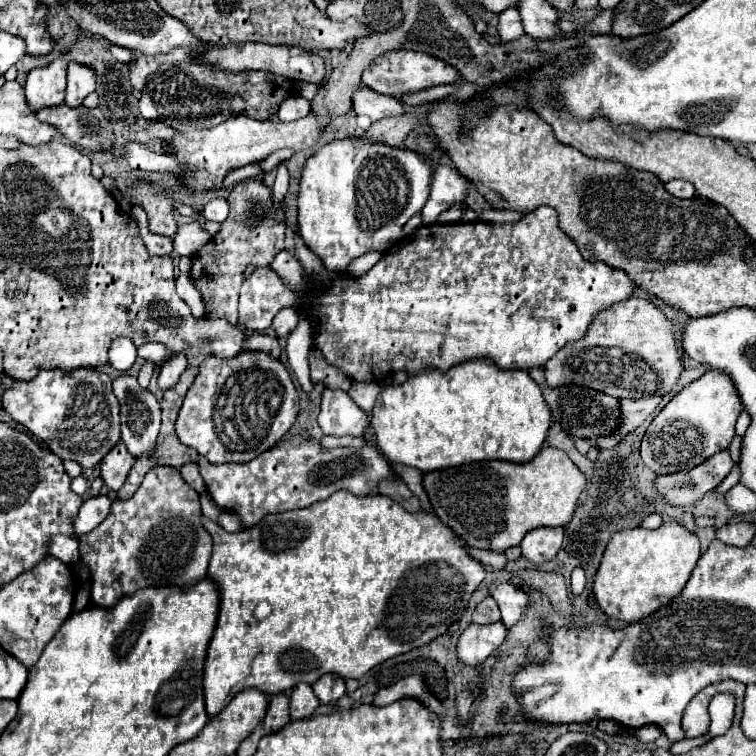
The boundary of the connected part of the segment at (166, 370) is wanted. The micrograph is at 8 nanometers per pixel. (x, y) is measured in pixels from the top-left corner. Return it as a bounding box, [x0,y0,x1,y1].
[158,351,188,391]

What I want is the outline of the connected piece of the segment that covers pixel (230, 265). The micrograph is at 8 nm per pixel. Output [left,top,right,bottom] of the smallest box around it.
[190,179,286,323]

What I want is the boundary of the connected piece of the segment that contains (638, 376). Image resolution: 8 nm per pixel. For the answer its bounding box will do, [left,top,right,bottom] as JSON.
[542,297,684,399]

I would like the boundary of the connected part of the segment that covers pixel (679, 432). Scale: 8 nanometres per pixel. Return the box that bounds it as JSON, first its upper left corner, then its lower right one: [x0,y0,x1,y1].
[642,369,744,475]

